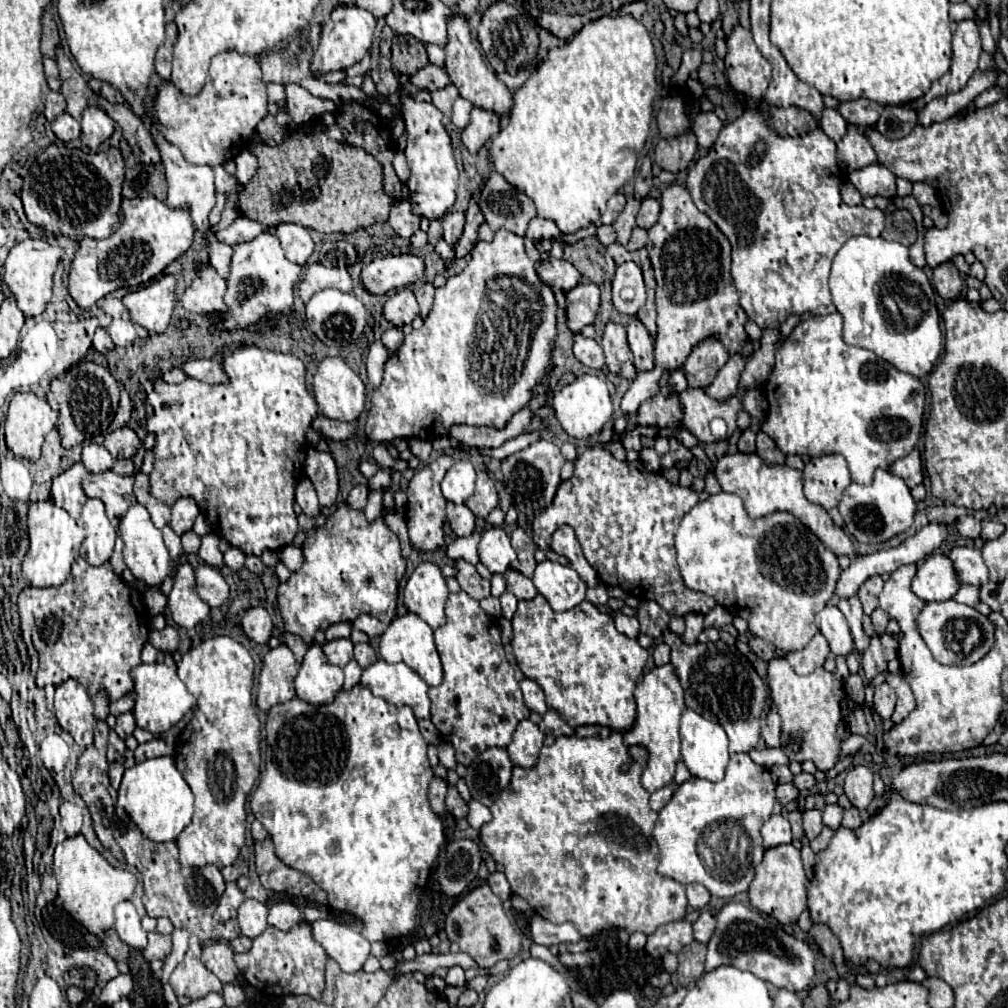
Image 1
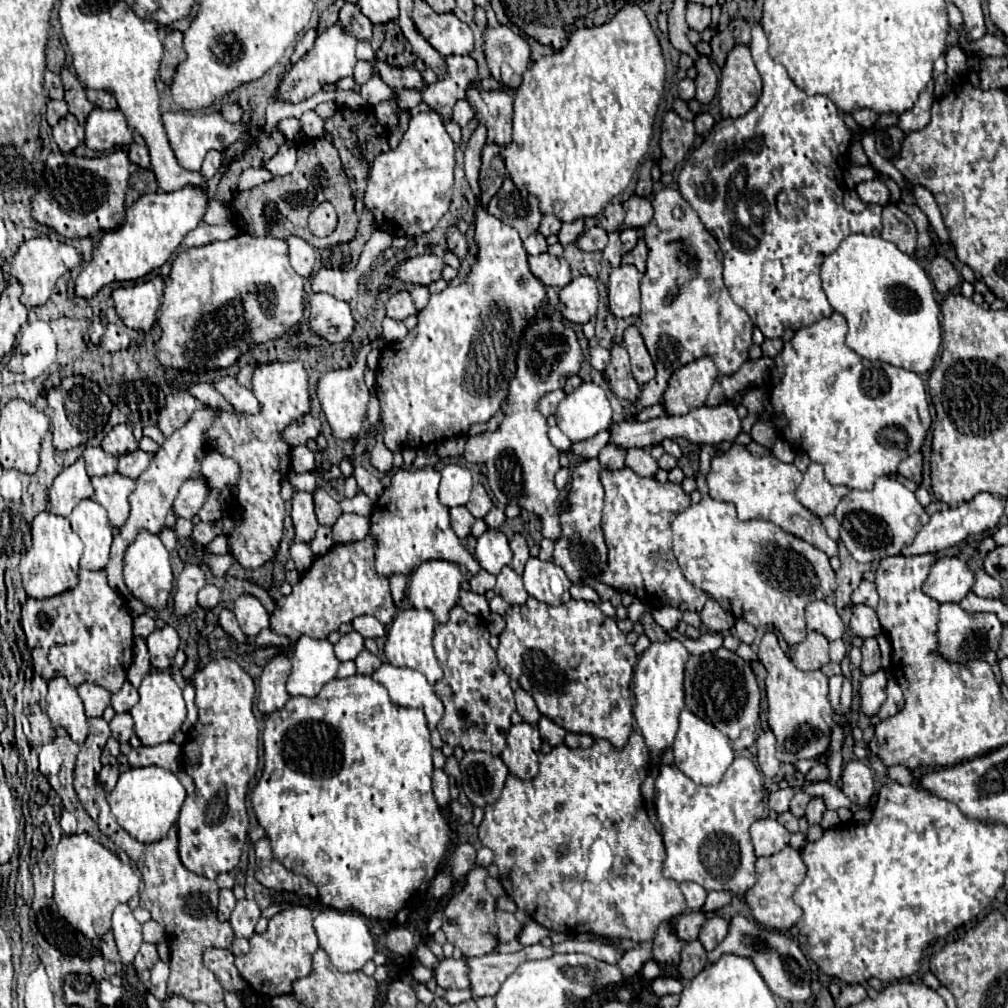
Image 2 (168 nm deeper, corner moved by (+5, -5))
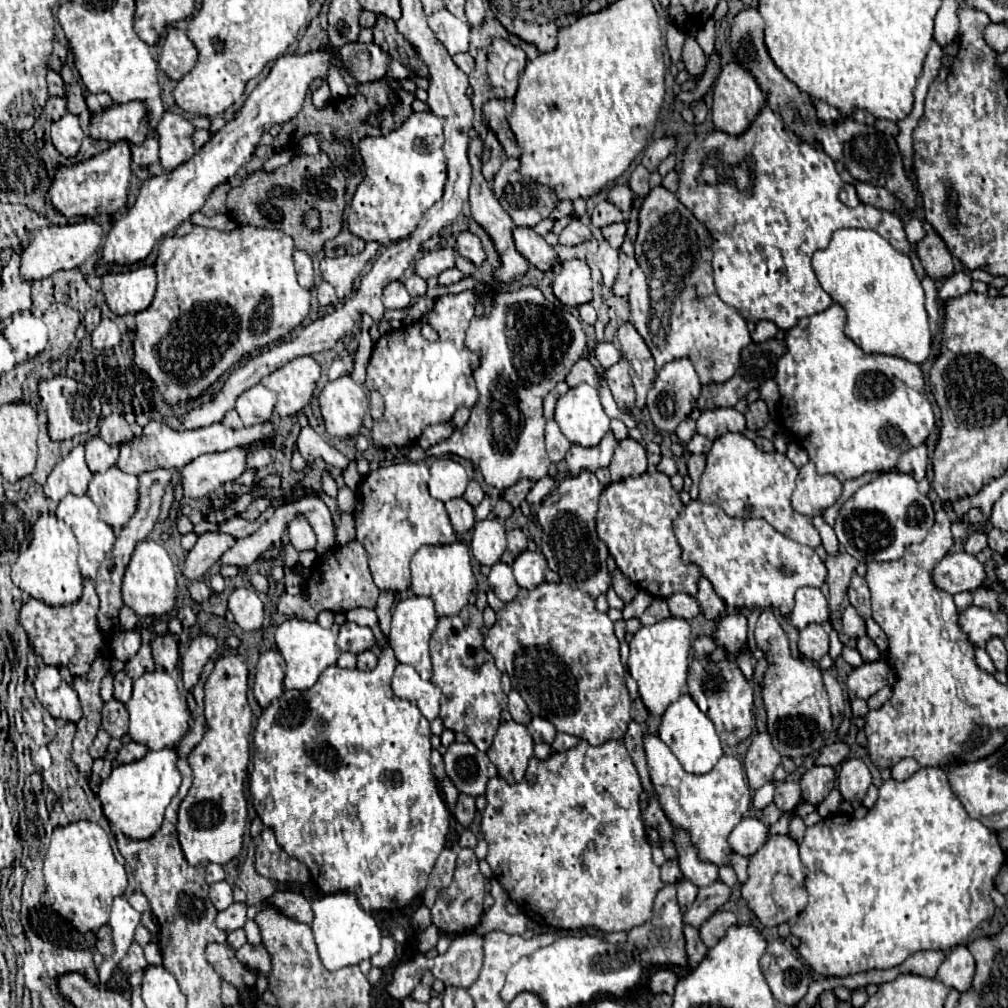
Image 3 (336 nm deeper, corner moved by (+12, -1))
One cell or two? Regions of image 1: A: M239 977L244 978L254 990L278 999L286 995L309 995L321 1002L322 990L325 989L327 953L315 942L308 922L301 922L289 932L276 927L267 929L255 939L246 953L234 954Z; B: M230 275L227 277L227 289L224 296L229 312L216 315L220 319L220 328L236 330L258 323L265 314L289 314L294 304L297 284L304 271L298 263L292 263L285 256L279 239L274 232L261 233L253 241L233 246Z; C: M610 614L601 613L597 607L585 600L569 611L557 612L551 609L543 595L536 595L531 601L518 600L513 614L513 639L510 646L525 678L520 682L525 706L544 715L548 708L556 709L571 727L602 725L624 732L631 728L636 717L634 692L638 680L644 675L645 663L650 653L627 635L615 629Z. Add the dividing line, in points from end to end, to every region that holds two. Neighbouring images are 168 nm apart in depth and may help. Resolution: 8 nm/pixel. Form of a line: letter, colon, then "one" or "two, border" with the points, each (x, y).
A: one
B: one
C: two, border (525, 677), (531, 678), (542, 690), (545, 704), (548, 707)

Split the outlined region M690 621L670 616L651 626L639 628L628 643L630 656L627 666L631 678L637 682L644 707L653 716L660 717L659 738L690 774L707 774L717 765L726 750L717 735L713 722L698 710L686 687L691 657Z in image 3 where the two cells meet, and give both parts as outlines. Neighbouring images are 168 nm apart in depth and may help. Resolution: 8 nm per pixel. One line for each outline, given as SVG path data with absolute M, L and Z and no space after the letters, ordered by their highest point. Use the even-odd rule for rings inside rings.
M670 616L651 626L639 628L628 643L630 656L627 666L631 678L637 682L644 707L653 716L661 717L671 702L687 692L686 679L691 657L690 621Z
M684 693L675 702L669 704L665 713L660 717L659 738L666 744L677 760L690 774L707 774L717 765L726 750L717 735L713 722L698 710L695 701Z

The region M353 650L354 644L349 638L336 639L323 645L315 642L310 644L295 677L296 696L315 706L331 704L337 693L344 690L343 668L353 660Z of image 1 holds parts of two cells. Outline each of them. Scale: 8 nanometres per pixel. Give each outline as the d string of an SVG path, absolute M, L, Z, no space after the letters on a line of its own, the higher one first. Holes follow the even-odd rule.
M336 639L322 645L323 654L330 665L345 668L353 660L354 644L348 639Z
M312 643L295 677L295 691L299 699L311 705L329 705L344 690L343 668L330 665L322 645Z

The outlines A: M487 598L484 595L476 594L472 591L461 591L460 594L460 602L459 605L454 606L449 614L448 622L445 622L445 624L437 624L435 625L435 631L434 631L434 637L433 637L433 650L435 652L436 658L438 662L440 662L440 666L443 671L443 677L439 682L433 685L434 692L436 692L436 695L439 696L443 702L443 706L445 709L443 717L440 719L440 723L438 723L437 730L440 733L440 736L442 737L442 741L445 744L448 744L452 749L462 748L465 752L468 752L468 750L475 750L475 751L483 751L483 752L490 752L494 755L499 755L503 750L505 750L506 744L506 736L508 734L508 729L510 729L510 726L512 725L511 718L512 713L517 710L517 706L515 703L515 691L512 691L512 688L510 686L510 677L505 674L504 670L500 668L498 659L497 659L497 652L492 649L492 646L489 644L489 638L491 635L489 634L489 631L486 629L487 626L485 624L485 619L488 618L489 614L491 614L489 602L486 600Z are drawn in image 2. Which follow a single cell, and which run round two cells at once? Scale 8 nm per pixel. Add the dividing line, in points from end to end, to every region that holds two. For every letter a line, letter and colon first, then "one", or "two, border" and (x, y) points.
A: two, border (458, 605), (461, 605), (469, 613), (477, 615), (483, 620)

